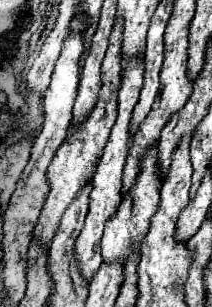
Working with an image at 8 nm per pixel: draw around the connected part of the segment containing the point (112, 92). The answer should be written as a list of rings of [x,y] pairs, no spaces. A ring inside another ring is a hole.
[[[116,20],[114,30],[110,34],[110,46],[106,50],[106,58],[102,62],[102,92],[100,92],[98,104],[90,112],[86,122],[70,136],[70,140],[66,138],[66,142],[58,148],[52,164],[48,166],[50,192],[46,196],[40,218],[38,218],[38,222],[34,226],[34,232],[32,232],[32,240],[36,240],[38,244],[44,244],[44,246],[50,244],[50,240],[54,238],[54,232],[58,230],[58,224],[60,224],[66,208],[80,194],[80,190],[88,184],[88,180],[92,178],[92,174],[96,170],[98,160],[102,158],[106,140],[110,136],[110,130],[112,130],[116,114],[118,114],[118,88],[120,88],[120,70],[122,70],[122,66],[120,66],[120,38],[122,38],[122,22]]]

